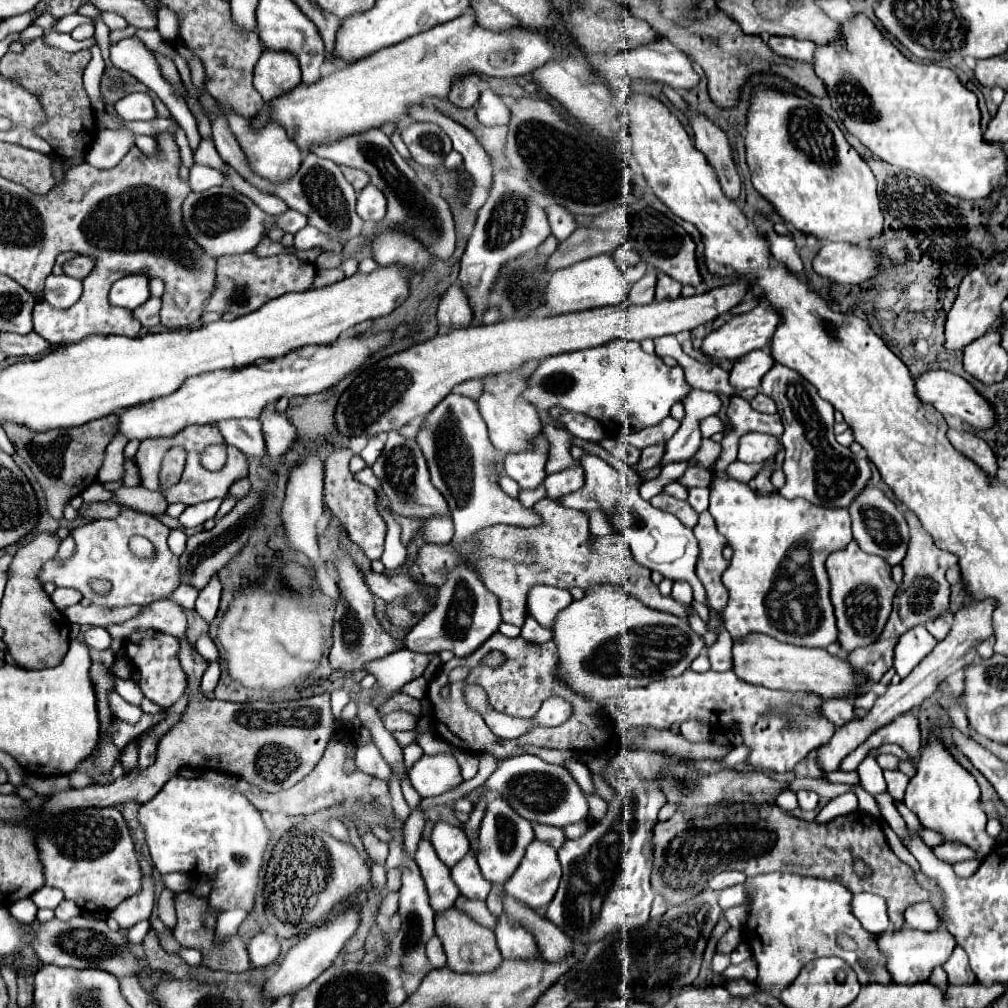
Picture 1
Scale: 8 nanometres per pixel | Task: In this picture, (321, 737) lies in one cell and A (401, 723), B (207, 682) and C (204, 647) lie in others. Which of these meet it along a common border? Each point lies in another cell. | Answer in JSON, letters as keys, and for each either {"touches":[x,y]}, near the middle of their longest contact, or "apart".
{"A":"apart","B":{"touches":[200,682]},"C":{"touches":[200,654]}}

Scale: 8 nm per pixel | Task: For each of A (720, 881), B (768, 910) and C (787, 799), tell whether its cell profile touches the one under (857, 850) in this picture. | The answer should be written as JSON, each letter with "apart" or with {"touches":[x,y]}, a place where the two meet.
{"A":{"touches":[725,871]},"B":{"touches":[805,876]},"C":{"touches":[781,807]}}

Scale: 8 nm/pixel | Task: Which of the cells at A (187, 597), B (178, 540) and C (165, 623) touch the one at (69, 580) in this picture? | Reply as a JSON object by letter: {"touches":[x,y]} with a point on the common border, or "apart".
{"A":{"touches":[174,589]},"B":{"touches":[168,545]},"C":{"touches":[156,600]}}

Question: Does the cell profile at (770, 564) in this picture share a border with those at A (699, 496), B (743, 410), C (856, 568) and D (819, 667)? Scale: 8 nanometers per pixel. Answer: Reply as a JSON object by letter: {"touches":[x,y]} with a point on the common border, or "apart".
{"A":{"touches":[709,498]},"B":{"touches":[718,470]},"C":{"touches":[829,588]},"D":{"touches":[780,641]}}

